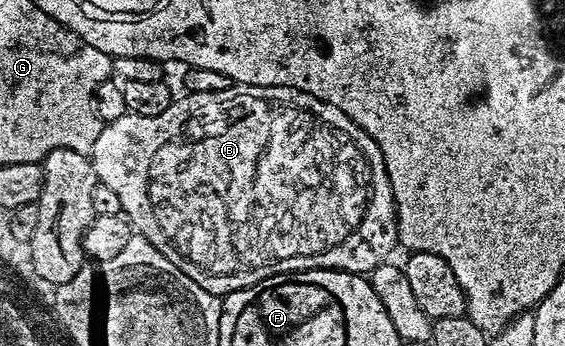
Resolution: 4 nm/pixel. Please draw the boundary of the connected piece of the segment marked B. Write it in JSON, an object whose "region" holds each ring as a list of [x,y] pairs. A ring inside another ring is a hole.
{"region":[[[233,85],[221,91],[210,91],[210,92],[194,92],[192,94],[184,93],[180,99],[179,97],[173,98],[172,104],[167,107],[162,113],[158,113],[158,117],[138,117],[137,115],[130,115],[127,113],[120,113],[120,116],[117,117],[113,123],[105,122],[101,126],[100,132],[98,133],[98,141],[94,141],[90,152],[90,158],[92,161],[92,172],[96,174],[97,180],[106,185],[106,189],[114,189],[115,196],[118,197],[120,202],[120,210],[129,220],[135,221],[137,219],[140,222],[140,227],[138,227],[139,234],[144,235],[145,241],[149,242],[152,247],[154,247],[158,253],[162,255],[173,268],[189,284],[201,287],[204,291],[209,291],[212,295],[217,295],[217,297],[223,297],[228,294],[229,291],[237,291],[243,287],[249,287],[250,284],[256,282],[257,279],[268,279],[271,275],[283,275],[285,272],[290,271],[315,271],[317,269],[327,269],[329,271],[349,271],[352,275],[364,275],[365,273],[370,273],[378,265],[389,262],[392,250],[397,250],[398,247],[398,236],[396,233],[396,202],[394,201],[394,193],[392,192],[392,186],[390,185],[389,174],[386,173],[385,159],[382,157],[382,151],[378,148],[377,142],[374,141],[370,133],[366,133],[366,129],[362,129],[357,123],[350,117],[346,116],[346,113],[343,113],[342,110],[338,109],[337,106],[330,105],[329,102],[322,101],[321,98],[314,97],[313,94],[308,94],[302,89],[294,89],[293,87],[245,87],[243,85]],[[170,145],[190,145],[190,151],[188,151],[188,177],[186,177],[186,183],[178,183],[178,189],[180,189],[180,203],[178,205],[180,209],[160,209],[158,210],[157,204],[156,207],[151,203],[152,191],[156,187],[156,178],[152,175],[152,155],[158,153],[160,149],[164,147],[170,147]]]}

